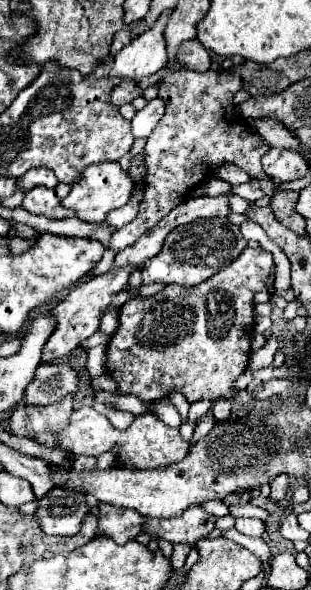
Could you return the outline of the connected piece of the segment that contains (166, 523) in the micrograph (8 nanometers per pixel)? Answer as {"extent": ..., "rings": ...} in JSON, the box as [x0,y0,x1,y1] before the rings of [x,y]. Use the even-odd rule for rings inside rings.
{"extent":[144,508,216,548],"rings":[[[202,508],[186,510],[180,518],[148,518],[144,532],[150,536],[164,538],[172,544],[182,542],[196,548],[196,542],[208,538],[216,528],[216,516],[204,512]]]}

